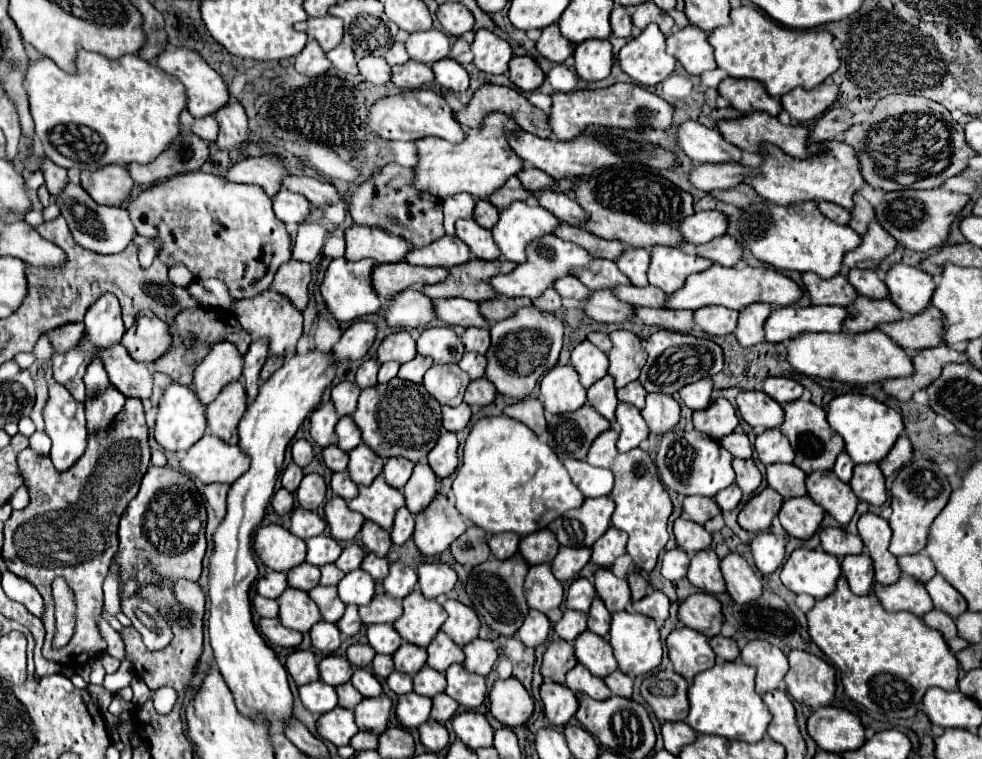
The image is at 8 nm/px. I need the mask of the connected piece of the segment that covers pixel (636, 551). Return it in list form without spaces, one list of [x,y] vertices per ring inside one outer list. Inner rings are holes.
[[[607,430],[603,432],[589,448],[587,460],[591,466],[599,466],[599,468],[609,468],[615,474],[615,486],[611,492],[611,498],[615,500],[615,512],[611,516],[611,522],[615,528],[625,530],[629,534],[629,542],[627,542],[627,550],[629,556],[633,558],[633,562],[645,570],[651,572],[657,564],[657,556],[659,552],[665,548],[667,540],[669,540],[669,532],[667,532],[667,518],[673,510],[671,498],[665,492],[659,474],[657,474],[657,466],[653,464],[653,460],[649,458],[649,454],[641,448],[635,448],[631,452],[621,454],[615,448],[615,442],[619,438],[617,430]]]

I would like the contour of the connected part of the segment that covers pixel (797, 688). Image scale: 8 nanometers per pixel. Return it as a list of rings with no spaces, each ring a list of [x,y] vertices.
[[[791,650],[785,684],[797,702],[811,708],[827,706],[835,694],[835,668],[805,650]]]

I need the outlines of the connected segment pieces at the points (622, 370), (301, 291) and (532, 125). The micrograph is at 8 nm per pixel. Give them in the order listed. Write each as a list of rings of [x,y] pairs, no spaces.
[[[615,330],[609,336],[613,342],[609,352],[609,374],[615,378],[615,386],[623,388],[639,378],[639,372],[647,360],[647,352],[641,340],[629,330]]]
[[[291,260],[277,270],[275,280],[271,282],[269,290],[285,296],[297,310],[303,312],[309,300],[307,298],[309,282],[311,282],[311,266]]]
[[[483,84],[483,86],[473,94],[471,102],[469,102],[463,110],[455,112],[455,120],[457,120],[461,126],[465,126],[465,128],[479,128],[483,116],[489,114],[489,112],[503,112],[503,114],[507,114],[521,130],[531,132],[531,134],[535,134],[535,136],[539,136],[539,138],[549,138],[549,136],[551,136],[551,130],[549,130],[549,124],[547,124],[547,114],[545,114],[543,110],[535,108],[533,104],[529,104],[529,100],[527,100],[523,94],[519,94],[517,90],[507,88],[507,86]]]

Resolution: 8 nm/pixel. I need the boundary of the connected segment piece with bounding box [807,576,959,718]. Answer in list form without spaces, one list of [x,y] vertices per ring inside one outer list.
[[[843,576],[837,580],[835,592],[823,600],[817,600],[815,608],[807,612],[807,622],[811,640],[841,672],[845,694],[873,712],[885,714],[889,718],[911,718],[915,716],[915,708],[921,702],[927,688],[933,686],[939,686],[943,690],[957,688],[959,662],[955,654],[951,654],[945,638],[937,630],[931,630],[919,616],[911,612],[895,612],[895,614],[887,612],[873,592],[869,592],[867,596],[851,594],[849,584]]]

